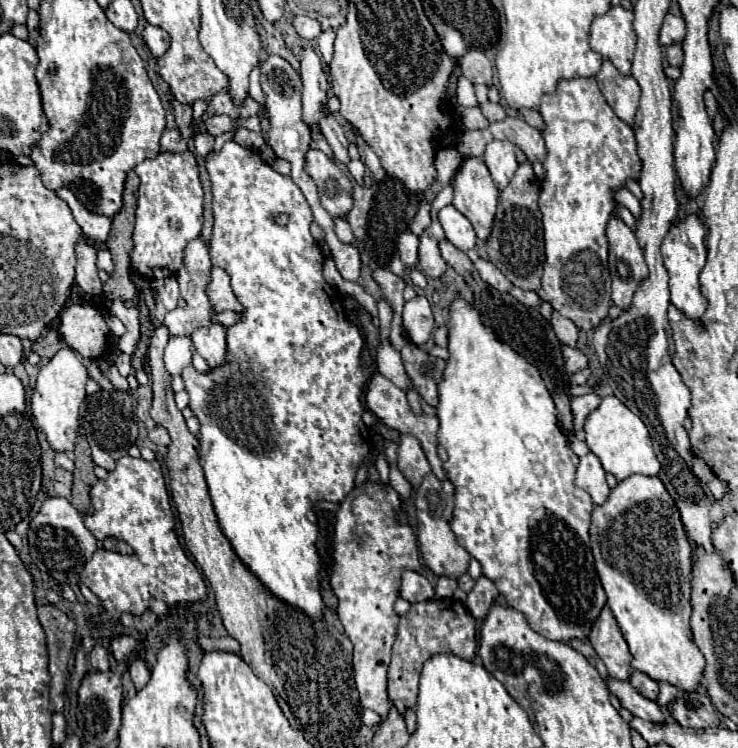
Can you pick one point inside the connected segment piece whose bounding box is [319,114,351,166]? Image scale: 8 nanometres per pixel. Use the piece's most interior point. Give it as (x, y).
(330, 129)

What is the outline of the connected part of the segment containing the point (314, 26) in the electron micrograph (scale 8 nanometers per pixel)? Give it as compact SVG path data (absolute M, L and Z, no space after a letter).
M293 16L291 20L295 32L303 38L303 40L315 40L321 34L321 26L315 18L309 16Z

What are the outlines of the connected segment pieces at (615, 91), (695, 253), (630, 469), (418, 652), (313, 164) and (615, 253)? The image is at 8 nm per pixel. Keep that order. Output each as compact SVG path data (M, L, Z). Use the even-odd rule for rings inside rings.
M603 60L603 68L595 76L595 80L613 112L627 124L633 124L633 116L637 112L637 100L641 96L637 92L637 80L633 80L633 76L623 76L611 64L611 60Z
M689 216L683 222L671 226L671 230L667 232L663 246L661 246L663 264L669 272L671 304L677 310L681 310L687 318L695 320L699 326L703 326L703 314L707 310L707 300L705 300L705 296L701 292L701 284L699 284L699 272L705 266L705 258L707 258L705 234L707 234L707 228L705 228L703 220L699 216Z
M605 396L599 408L595 408L585 418L583 430L587 434L589 450L601 460L607 472L615 474L617 480L625 480L631 474L645 474L645 476L659 474L659 460L653 452L649 430L645 428L643 420L635 416L617 396Z
M427 600L413 604L405 616L399 620L399 632L393 644L393 658L389 664L389 700L403 716L409 708L417 704L417 684L423 664L435 654L455 654L463 660L473 660L477 654L477 622L465 608L465 604L447 600Z
M309 150L305 154L305 172L319 190L321 206L333 218L345 218L353 206L349 176L341 174L341 168L337 168L321 150Z
M611 216L607 226L609 238L609 272L611 272L611 300L617 308L627 310L631 306L633 294L639 290L641 282L649 276L643 252L637 244L635 234L625 226L619 216Z

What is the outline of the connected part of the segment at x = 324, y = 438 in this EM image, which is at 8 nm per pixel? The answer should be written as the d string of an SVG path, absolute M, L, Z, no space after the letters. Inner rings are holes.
M227 140L221 150L209 152L205 166L211 176L215 216L209 256L213 266L229 274L233 292L245 310L241 322L227 328L227 364L223 368L209 374L199 374L193 366L183 370L189 406L201 422L199 464L207 478L219 528L241 562L277 600L321 620L325 604L319 594L321 560L315 546L319 528L311 506L313 500L341 502L353 490L357 468L369 456L369 430L359 416L367 410L365 376L359 364L363 336L345 318L343 296L323 278L323 254L309 232L313 214L297 184L265 164L257 150L243 148L233 140ZM277 212L289 214L285 226L275 222ZM235 358L271 358L271 370L267 366L261 372L259 368L243 370L235 366ZM271 404L281 406L279 432L273 424Z

